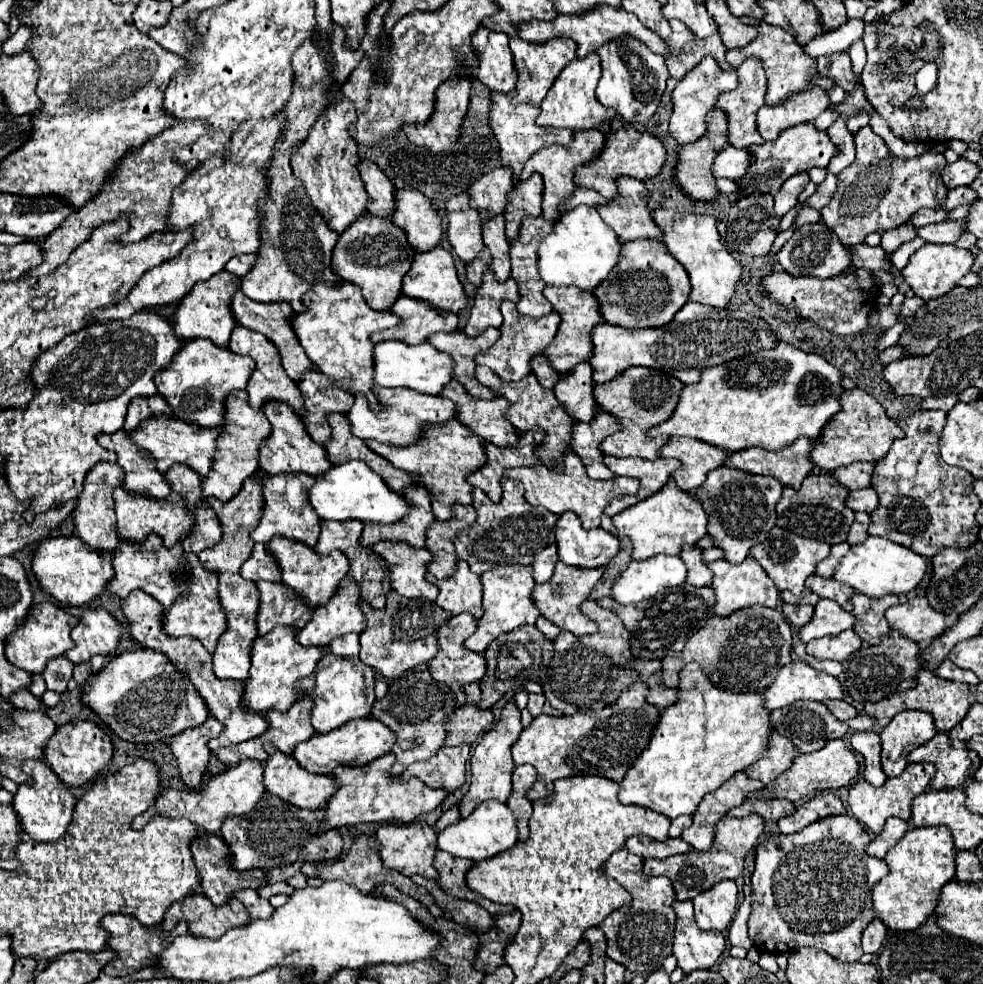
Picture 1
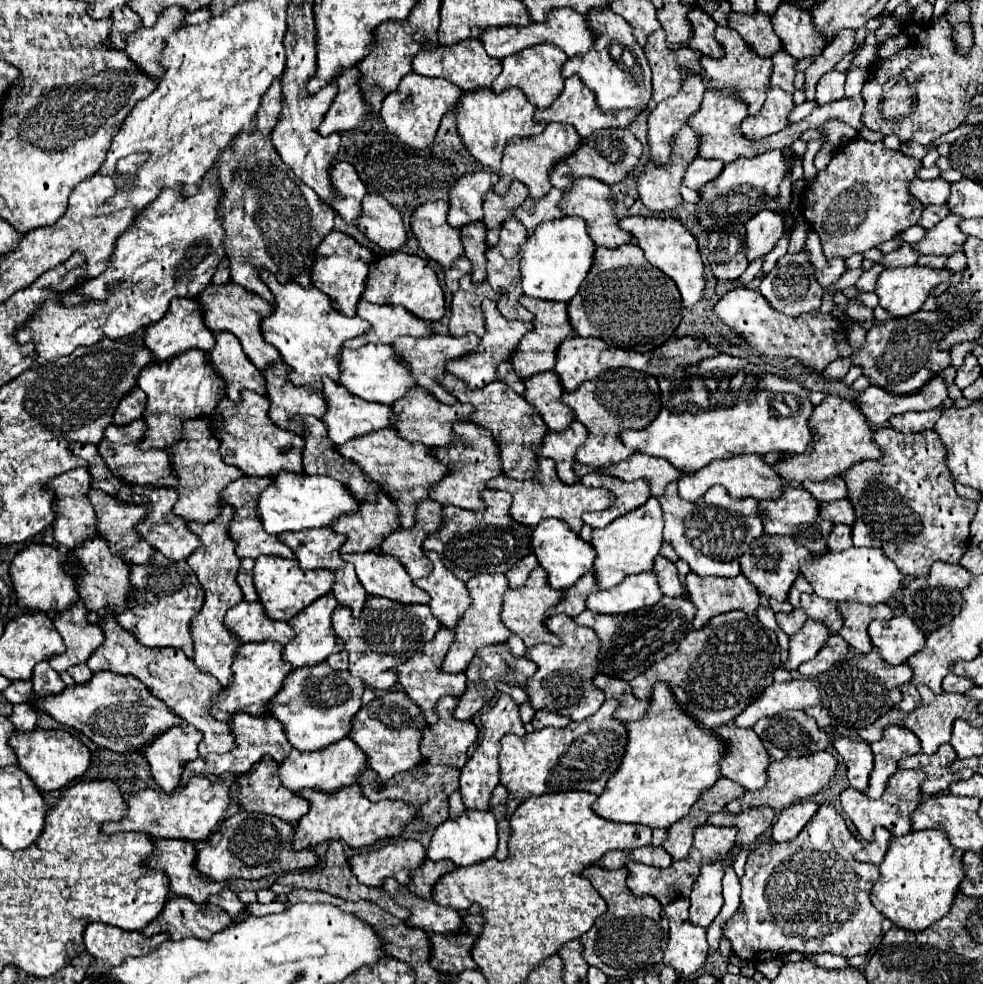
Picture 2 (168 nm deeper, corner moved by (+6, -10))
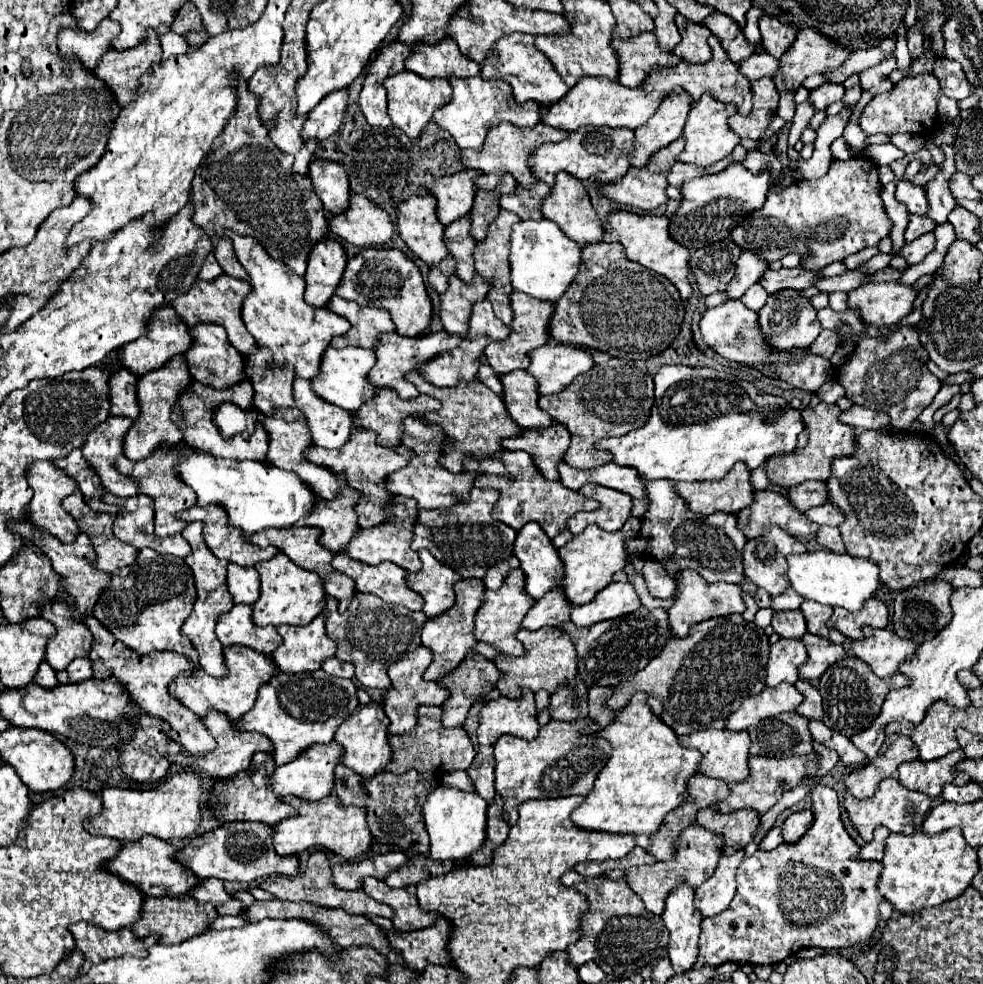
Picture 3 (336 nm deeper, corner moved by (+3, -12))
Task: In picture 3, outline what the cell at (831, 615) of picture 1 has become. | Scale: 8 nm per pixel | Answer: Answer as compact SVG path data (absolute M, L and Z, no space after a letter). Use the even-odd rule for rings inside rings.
M777 640L771 646L769 664L765 668L765 686L777 686L781 682L795 684L799 680L797 668L807 660L807 652L801 640Z

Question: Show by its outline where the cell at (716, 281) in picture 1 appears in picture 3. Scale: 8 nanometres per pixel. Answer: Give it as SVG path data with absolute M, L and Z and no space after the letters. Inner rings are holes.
M617 210L609 214L609 226L617 234L619 244L625 248L625 258L641 264L647 270L653 270L661 276L665 276L681 294L681 300L689 300L693 294L691 284L689 284L689 250L677 244L667 228L669 228L669 218L667 216L655 216L655 214L635 214L635 212L625 212Z

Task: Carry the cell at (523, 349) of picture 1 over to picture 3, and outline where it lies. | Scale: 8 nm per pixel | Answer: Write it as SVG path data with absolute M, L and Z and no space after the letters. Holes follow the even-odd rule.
M483 300L483 302L477 302L473 304L473 312L469 316L469 332L467 336L463 338L463 342L449 350L449 352L443 352L441 356L435 356L429 364L425 364L425 368L421 368L421 376L435 384L435 386L453 386L457 384L459 380L475 380L477 376L477 370L479 370L479 358L483 356L483 348L493 340L505 340L509 338L509 326L505 326L501 320L497 320L497 316L493 316L493 308L489 304L489 300Z

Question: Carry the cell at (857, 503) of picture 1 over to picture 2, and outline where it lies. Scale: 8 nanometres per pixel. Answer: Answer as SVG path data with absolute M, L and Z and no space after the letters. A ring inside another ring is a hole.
M836 500L820 506L820 516L830 520L832 524L854 524L854 508L850 506L850 500Z

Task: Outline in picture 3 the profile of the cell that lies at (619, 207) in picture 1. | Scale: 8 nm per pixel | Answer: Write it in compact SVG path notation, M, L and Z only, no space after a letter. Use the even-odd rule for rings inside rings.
M565 172L557 174L557 184L551 188L551 192L541 202L541 214L547 220L553 220L561 228L561 232L565 232L565 236L569 236L571 240L575 240L581 246L585 246L585 242L593 244L593 242L603 240L601 220L597 218L583 184L575 176L569 176Z

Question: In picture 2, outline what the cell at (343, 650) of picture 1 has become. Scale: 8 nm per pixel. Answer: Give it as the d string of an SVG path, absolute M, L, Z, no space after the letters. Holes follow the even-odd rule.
M342 650L338 654L332 654L328 660L326 660L334 670L348 670L348 654Z

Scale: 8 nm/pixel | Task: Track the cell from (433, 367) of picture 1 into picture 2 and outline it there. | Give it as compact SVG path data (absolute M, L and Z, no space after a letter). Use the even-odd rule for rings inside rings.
M370 344L362 346L358 350L342 350L342 362L340 362L340 384L346 386L352 394L368 400L368 402L380 402L380 404L394 404L398 398L402 398L408 390L416 388L416 380L402 356L398 356L392 346L380 346ZM394 396L394 398L388 398Z

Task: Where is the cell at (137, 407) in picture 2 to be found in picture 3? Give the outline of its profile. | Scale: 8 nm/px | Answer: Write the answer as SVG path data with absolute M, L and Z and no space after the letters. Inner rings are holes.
M121 368L113 376L109 376L109 412L113 416L125 416L135 420L139 416L137 404L137 376L129 370Z

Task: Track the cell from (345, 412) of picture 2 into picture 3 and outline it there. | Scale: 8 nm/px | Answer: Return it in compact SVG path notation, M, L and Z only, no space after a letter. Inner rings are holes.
M295 376L293 398L297 400L297 410L303 414L315 446L341 448L349 440L351 428L355 428L351 414L321 400L311 390L311 380Z

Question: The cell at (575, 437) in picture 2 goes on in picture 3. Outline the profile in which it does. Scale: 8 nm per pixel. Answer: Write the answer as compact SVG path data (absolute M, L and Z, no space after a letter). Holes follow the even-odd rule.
M551 422L551 426L547 428L539 428L539 430L529 428L519 432L513 438L505 438L503 448L527 452L547 480L557 480L559 478L557 464L563 460L563 454L569 448L569 442L571 442L571 436L567 428L557 422Z

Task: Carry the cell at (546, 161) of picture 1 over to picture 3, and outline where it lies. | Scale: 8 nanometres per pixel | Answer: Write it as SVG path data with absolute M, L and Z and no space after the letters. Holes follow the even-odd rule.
M543 122L535 124L533 128L517 128L515 124L497 124L495 128L489 128L489 138L485 138L485 148L481 152L461 150L459 160L463 162L465 168L473 168L479 172L479 176L475 180L477 188L493 190L505 172L509 172L517 180L517 184L521 184L523 188L529 188L533 182L537 182L537 178L533 176L533 172L527 166L529 154L545 142L557 142L557 140L563 140L565 136L567 136L567 132L551 128Z

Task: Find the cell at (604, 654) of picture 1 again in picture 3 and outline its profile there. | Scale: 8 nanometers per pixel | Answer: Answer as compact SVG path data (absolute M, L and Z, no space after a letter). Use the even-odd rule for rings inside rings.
M547 626L541 630L519 630L517 632L517 640L521 640L525 654L523 656L505 656L505 654L497 654L493 658L495 666L499 668L499 672L503 674L495 688L501 692L501 696L505 698L519 698L523 688L529 688L533 692L537 690L547 690L547 692L555 692L559 688L559 684L573 684L575 682L575 674L577 674L577 652L573 648L573 642L569 640L569 636L565 632L561 632L559 628Z

